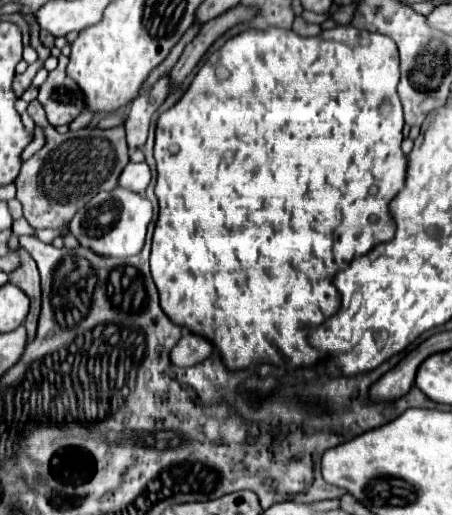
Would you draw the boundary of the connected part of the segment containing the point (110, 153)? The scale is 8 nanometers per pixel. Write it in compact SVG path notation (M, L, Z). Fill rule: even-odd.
M32 100L28 104L28 114L34 118L36 124L42 126L44 136L46 136L46 144L30 160L26 160L22 164L20 176L16 180L16 188L18 188L16 198L22 204L24 218L30 222L30 226L34 230L42 230L42 228L58 230L60 228L62 232L66 232L66 224L72 220L72 214L76 214L76 210L82 206L82 196L92 198L98 192L112 190L118 184L118 176L122 174L124 166L130 162L128 160L128 146L126 146L126 138L124 138L124 128L122 126L116 126L110 130L84 128L84 130L76 130L76 132L70 130L68 134L58 134L56 128L46 120L44 108L40 106L38 100Z

